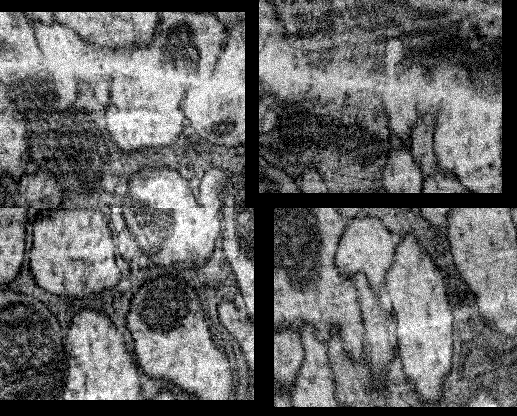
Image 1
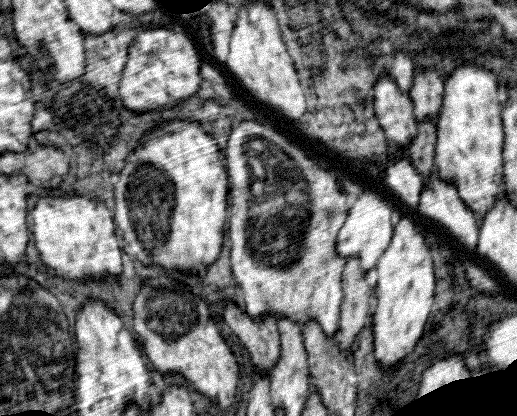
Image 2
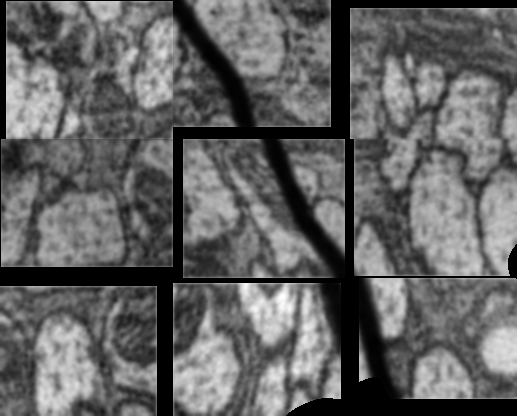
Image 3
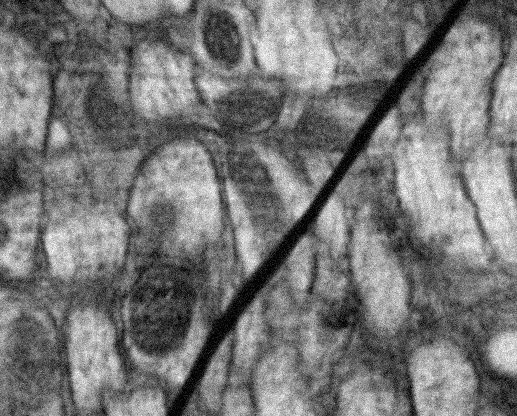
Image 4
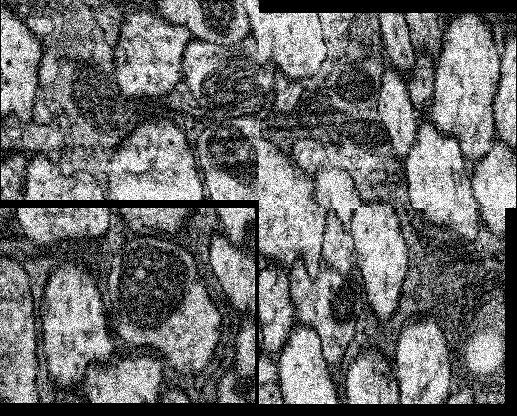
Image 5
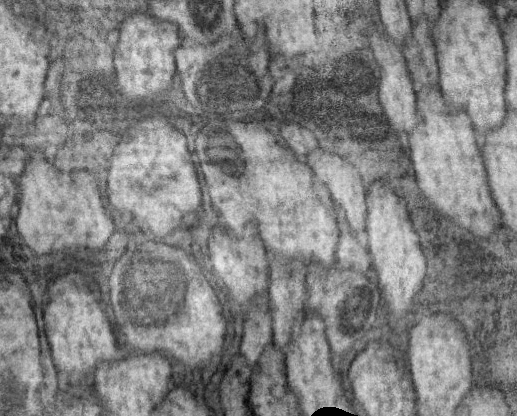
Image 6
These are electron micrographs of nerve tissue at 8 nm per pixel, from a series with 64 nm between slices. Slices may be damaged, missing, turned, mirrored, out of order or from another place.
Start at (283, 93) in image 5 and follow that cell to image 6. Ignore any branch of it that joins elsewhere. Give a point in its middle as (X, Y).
(286, 71)

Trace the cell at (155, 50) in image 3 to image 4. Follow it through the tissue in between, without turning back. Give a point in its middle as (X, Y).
(164, 87)

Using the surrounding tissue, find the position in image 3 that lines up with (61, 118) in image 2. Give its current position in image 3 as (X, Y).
(85, 122)

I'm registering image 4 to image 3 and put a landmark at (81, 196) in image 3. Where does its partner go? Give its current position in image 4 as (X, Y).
(85, 220)

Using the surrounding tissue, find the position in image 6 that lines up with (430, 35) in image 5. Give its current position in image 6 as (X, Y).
(434, 28)

